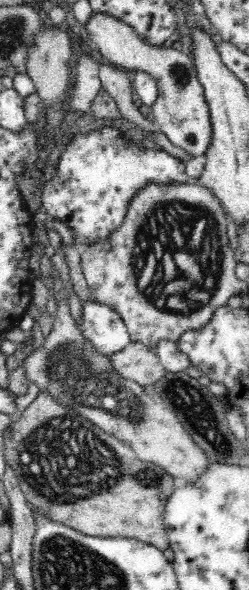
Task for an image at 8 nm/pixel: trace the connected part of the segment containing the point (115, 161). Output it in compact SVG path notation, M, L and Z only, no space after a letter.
M105 127L102 131L87 135L78 135L64 148L59 159L58 176L52 182L45 183L43 207L49 212L49 218L65 222L77 232L77 244L81 248L106 235L121 225L127 205L131 197L147 183L187 183L191 182L186 175L186 161L167 152L153 152L143 148L133 147L130 142L119 137L116 130Z

